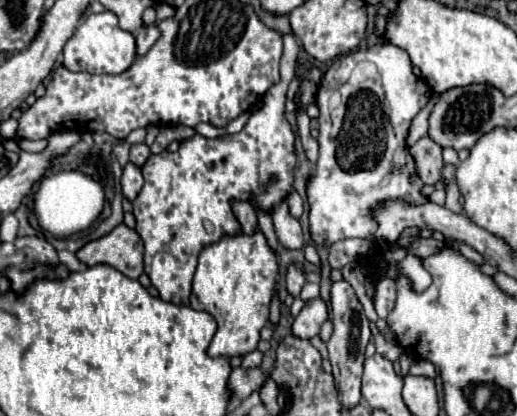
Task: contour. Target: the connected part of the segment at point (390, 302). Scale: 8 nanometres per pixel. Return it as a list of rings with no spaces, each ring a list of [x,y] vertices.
[[[383,279],[377,283],[377,287],[375,287],[375,311],[379,318],[387,318],[395,306],[395,297],[397,297],[395,281]]]

